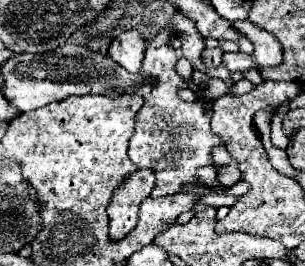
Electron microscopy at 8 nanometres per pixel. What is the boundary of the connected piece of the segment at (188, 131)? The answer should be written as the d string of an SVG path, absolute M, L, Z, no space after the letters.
M160 28L152 42L148 42L146 58L142 62L144 74L156 78L154 90L144 96L144 104L136 114L134 134L130 138L130 160L140 168L150 168L156 174L156 186L152 190L152 198L178 194L184 186L204 184L198 176L198 168L214 166L212 148L226 146L220 136L216 136L210 128L212 112L206 110L202 102L184 102L178 96L178 90L188 88L186 80L176 72L176 50L172 48L174 32L170 28Z

